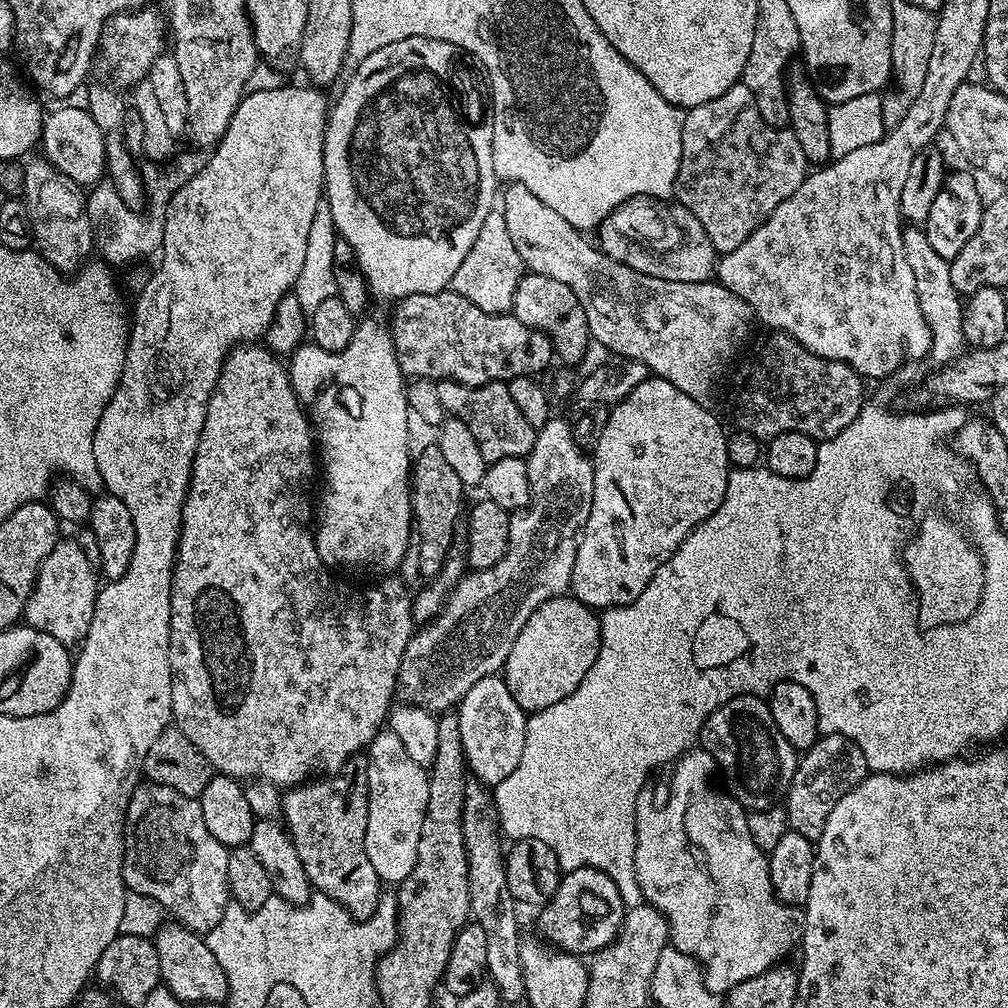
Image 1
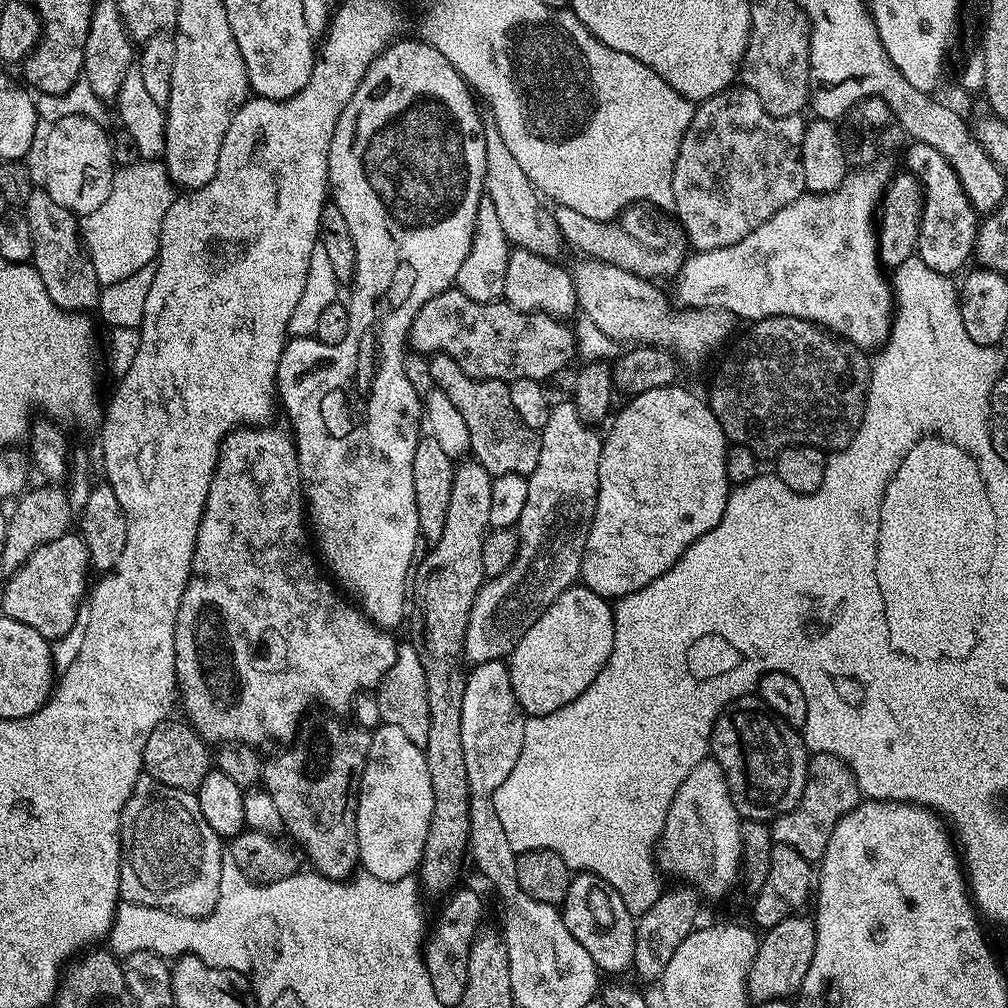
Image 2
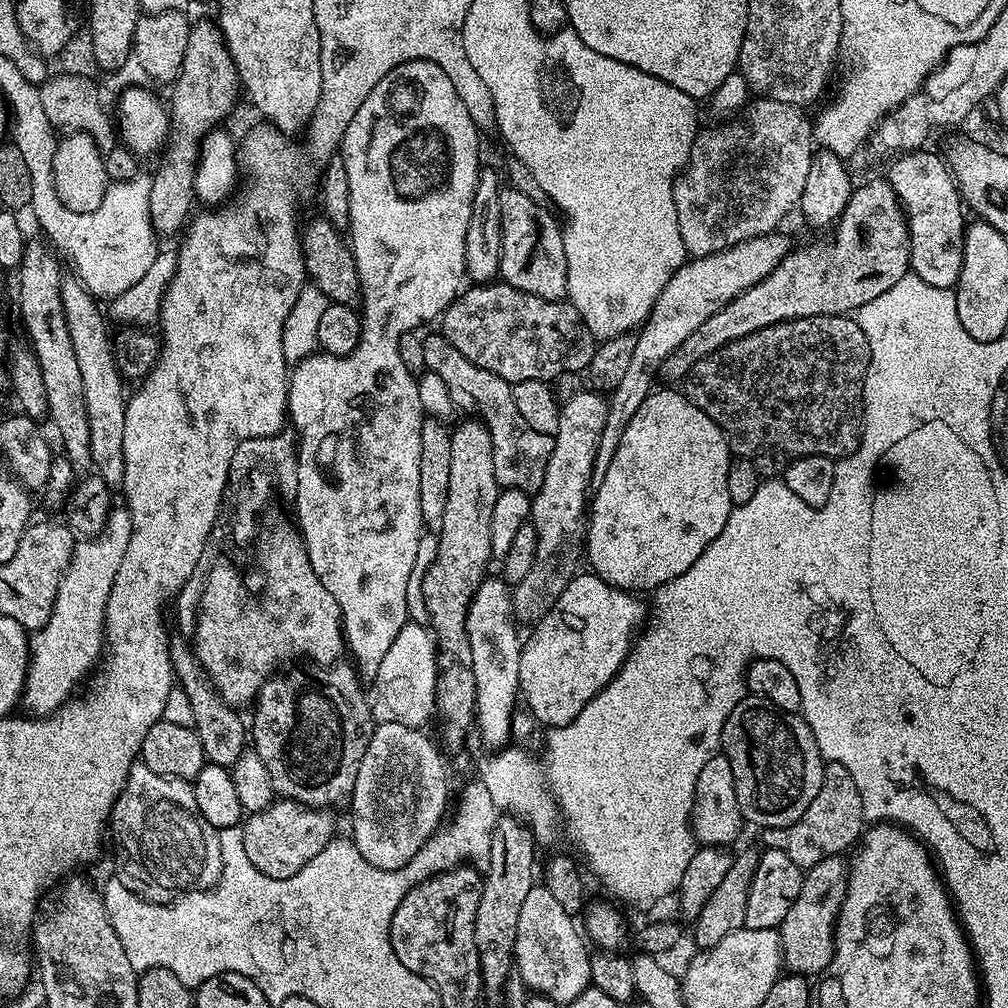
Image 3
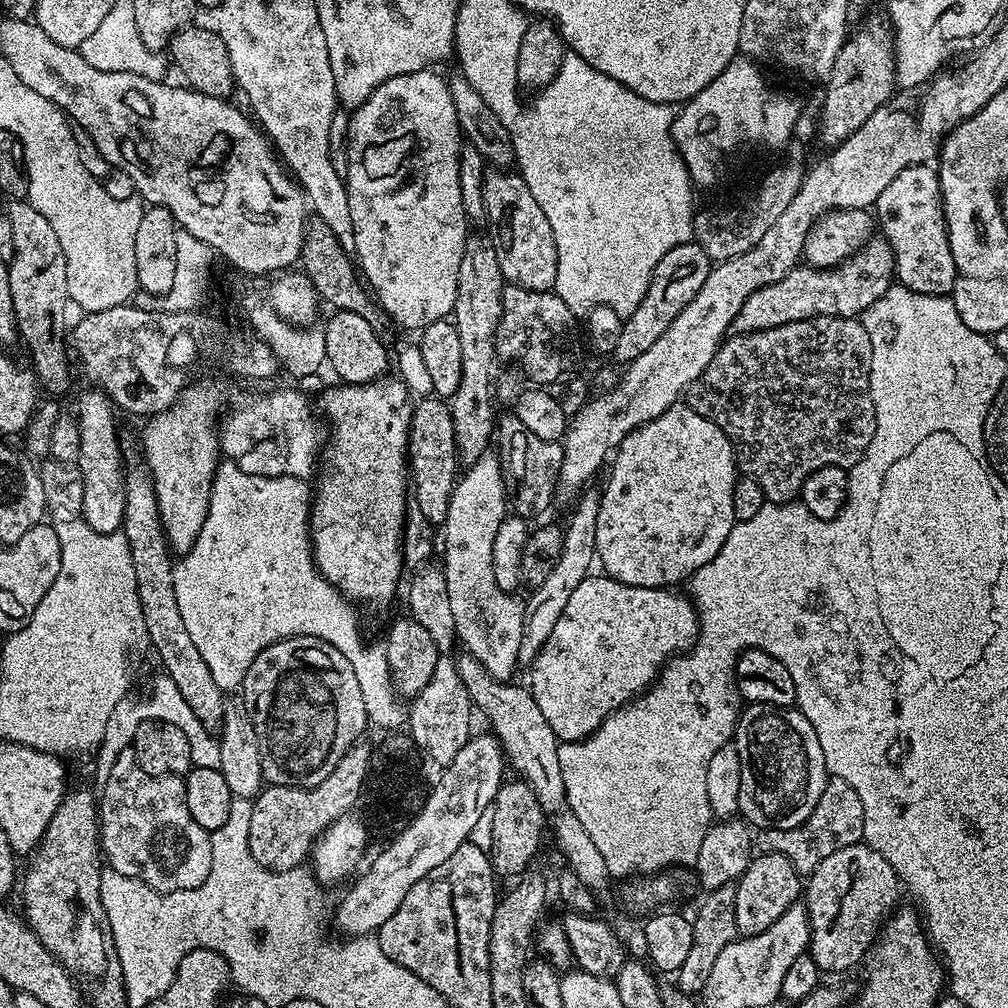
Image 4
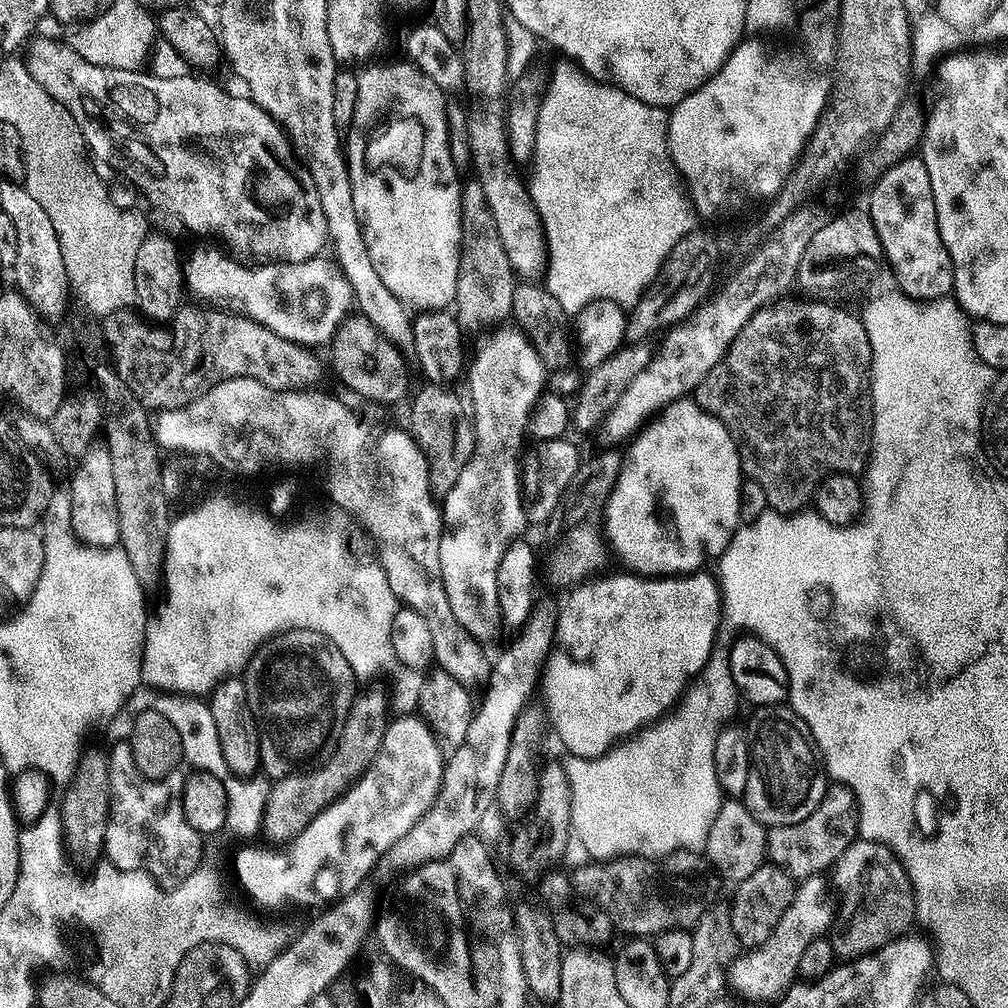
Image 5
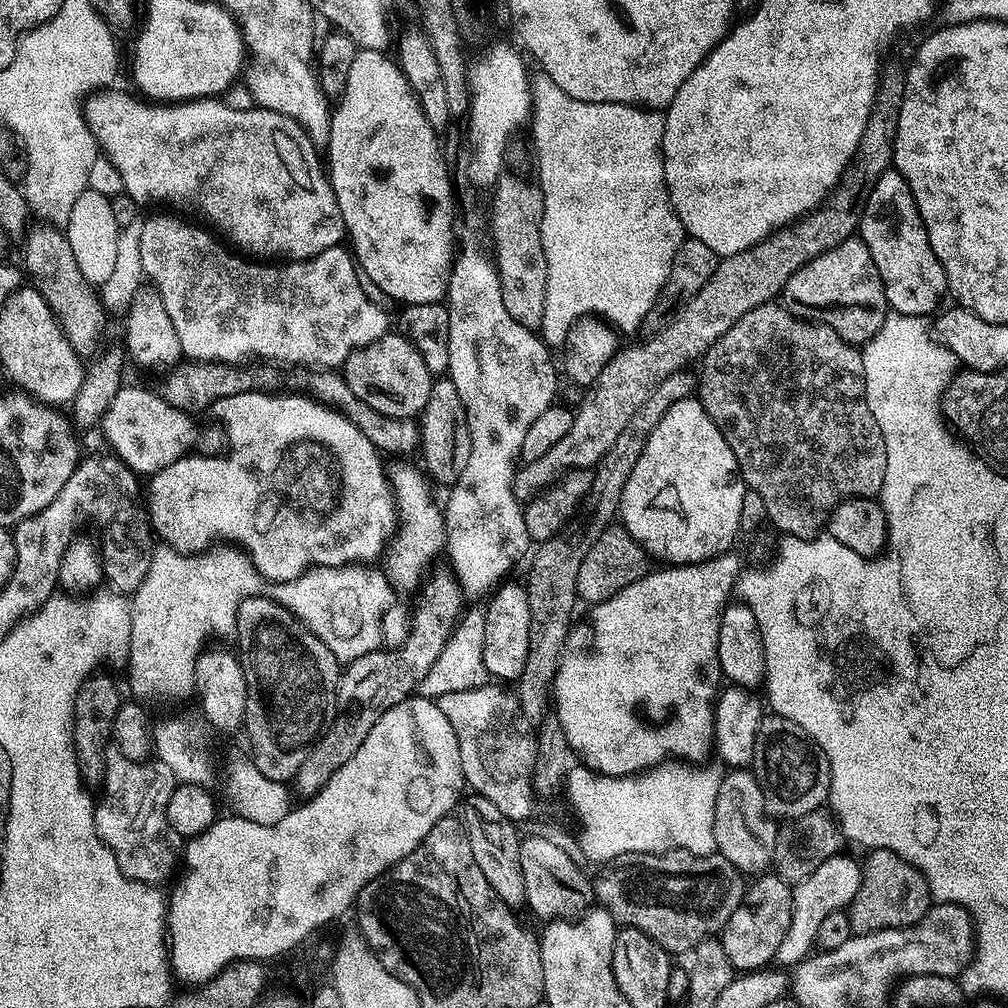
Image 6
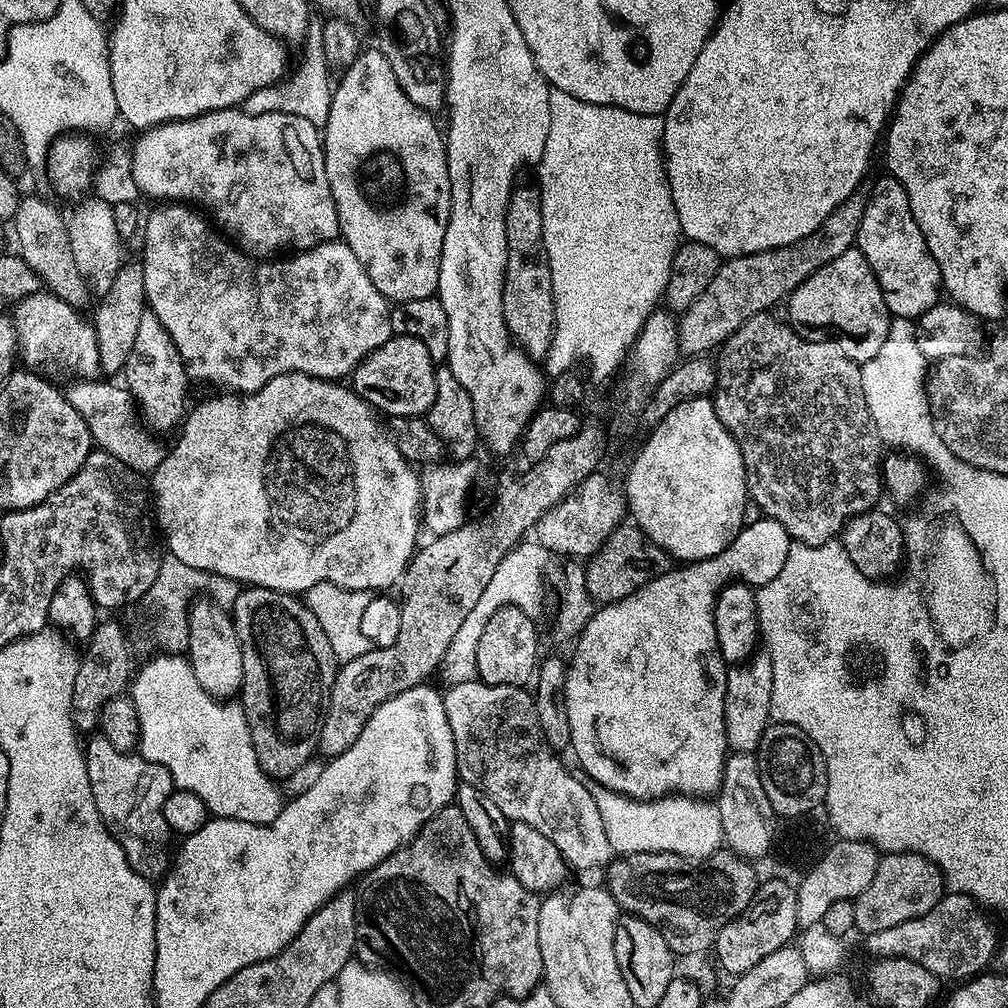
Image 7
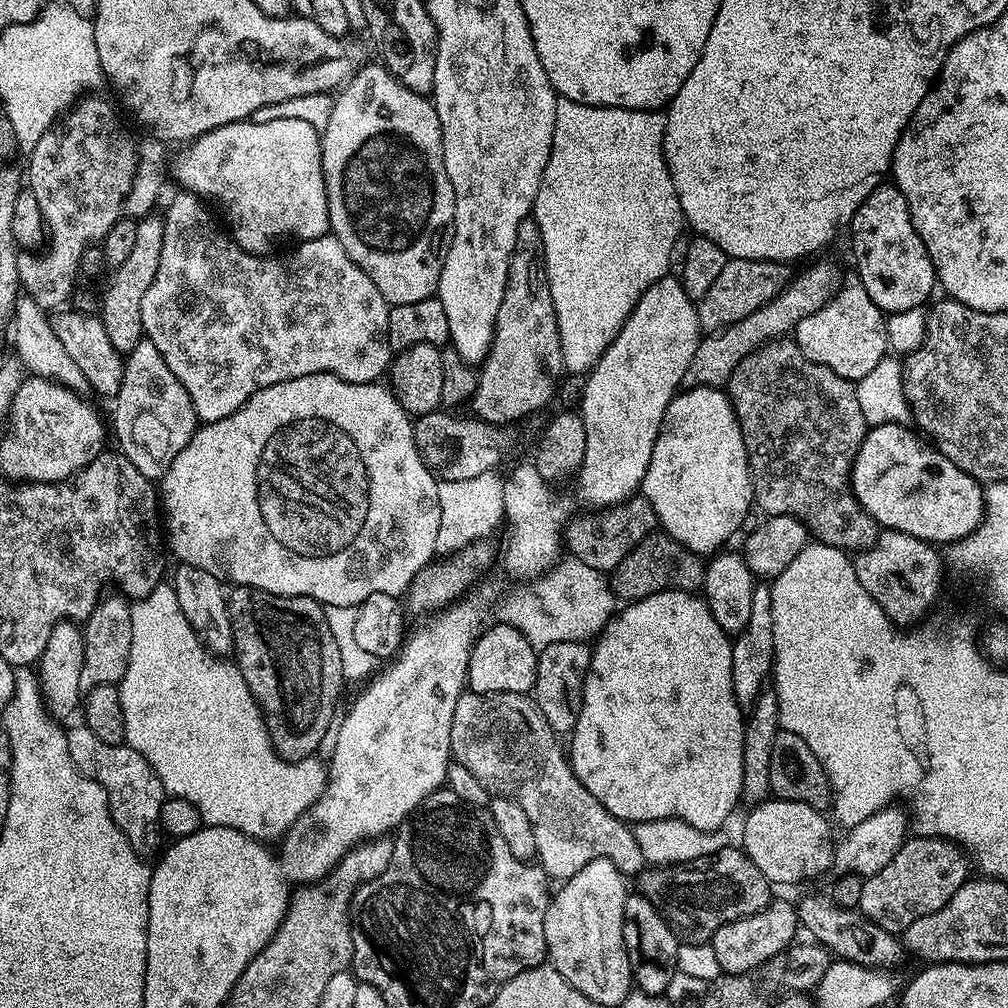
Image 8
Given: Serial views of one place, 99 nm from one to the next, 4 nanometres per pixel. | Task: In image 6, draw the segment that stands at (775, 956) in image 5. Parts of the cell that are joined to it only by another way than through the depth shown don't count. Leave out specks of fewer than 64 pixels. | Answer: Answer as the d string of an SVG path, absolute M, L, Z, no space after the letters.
M841 854L834 858L826 858L826 862L818 866L818 870L814 870L805 880L795 885L790 930L786 930L786 938L782 938L782 946L778 946L778 954L775 958L777 965L795 966L800 961L808 959L816 948L815 935L818 934L818 926L835 911L847 909L854 894L858 894L860 870L861 865L857 861L855 864L848 854Z

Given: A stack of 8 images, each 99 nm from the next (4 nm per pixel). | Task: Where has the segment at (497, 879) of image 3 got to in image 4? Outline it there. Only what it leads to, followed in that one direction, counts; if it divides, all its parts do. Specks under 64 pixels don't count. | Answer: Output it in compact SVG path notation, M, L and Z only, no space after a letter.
M521 778L505 779L500 785L496 799L491 806L492 814L492 867L497 877L516 878L529 871L532 859L540 848L540 835L546 832L546 819L535 792L527 781Z

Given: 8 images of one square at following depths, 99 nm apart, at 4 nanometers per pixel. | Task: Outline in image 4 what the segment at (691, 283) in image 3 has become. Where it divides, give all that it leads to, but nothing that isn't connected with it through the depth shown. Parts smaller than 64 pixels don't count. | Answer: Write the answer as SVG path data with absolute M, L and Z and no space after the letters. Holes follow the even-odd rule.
M588 486L583 489L575 501L576 509L572 512L568 524L564 528L564 541L562 554L546 582L531 589L532 597L526 600L524 613L524 637L522 646L518 646L518 665L528 666L535 660L536 655L542 650L546 638L550 638L558 618L562 618L562 610L566 610L566 602L570 602L570 594L574 594L578 582L582 582L593 571L596 555L596 531L598 530L598 510L600 509L599 487ZM580 500L580 501L579 501ZM593 564L593 568L592 568Z

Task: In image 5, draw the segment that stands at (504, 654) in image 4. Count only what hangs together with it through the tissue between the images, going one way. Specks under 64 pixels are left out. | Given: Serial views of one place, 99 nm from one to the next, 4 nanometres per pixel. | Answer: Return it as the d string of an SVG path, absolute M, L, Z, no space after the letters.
M500 326L489 336L484 336L480 340L480 349L476 353L471 353L470 363L466 368L466 380L468 376L468 396L466 392L466 404L470 409L470 419L472 421L472 429L474 430L474 442L476 449L470 454L470 458L466 462L466 466L462 466L462 474L458 474L458 482L454 482L454 486L450 491L442 497L443 526L444 532L441 534L441 572L442 582L445 583L446 595L450 600L450 607L454 610L454 615L458 618L458 622L462 624L470 632L476 640L488 642L488 639L495 634L496 630L500 630L502 621L500 618L500 607L498 606L498 562L502 562L502 558L506 554L509 546L521 539L525 535L526 521L524 518L524 501L522 499L522 453L525 451L526 433L528 430L528 419L532 413L532 407L536 404L536 399L545 391L544 375L546 369L540 355L534 350L534 346L528 341L528 337L520 331L519 327L504 328L508 326Z

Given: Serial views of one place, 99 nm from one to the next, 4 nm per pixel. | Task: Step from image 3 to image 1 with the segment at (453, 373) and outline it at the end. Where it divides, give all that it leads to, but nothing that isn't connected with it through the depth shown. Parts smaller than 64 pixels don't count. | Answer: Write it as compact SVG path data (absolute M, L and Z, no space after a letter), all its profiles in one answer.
M442 380L437 388L445 413L451 419L461 420L470 429L470 434L474 434L474 442L478 442L478 450L482 450L485 465L502 458L527 458L532 453L538 429L526 422L514 398L510 398L507 383L483 384L475 388L457 380Z

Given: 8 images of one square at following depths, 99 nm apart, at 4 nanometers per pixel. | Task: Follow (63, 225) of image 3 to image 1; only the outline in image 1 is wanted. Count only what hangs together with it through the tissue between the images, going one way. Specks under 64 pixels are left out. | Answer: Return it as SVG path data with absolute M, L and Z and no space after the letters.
M189 148L186 152L179 151L169 159L165 160L148 160L141 165L141 180L144 184L144 193L146 199L146 207L144 212L139 209L133 209L124 202L114 190L112 181L103 179L98 182L87 195L88 202L88 216L91 218L93 225L94 236L96 239L97 249L101 250L101 256L109 265L117 266L116 264L132 264L136 261L142 260L144 256L152 253L152 255L160 248L161 240L164 237L164 218L168 211L170 198L174 196L186 184L190 182L194 174L199 169L206 166L208 161L209 151L207 149Z

